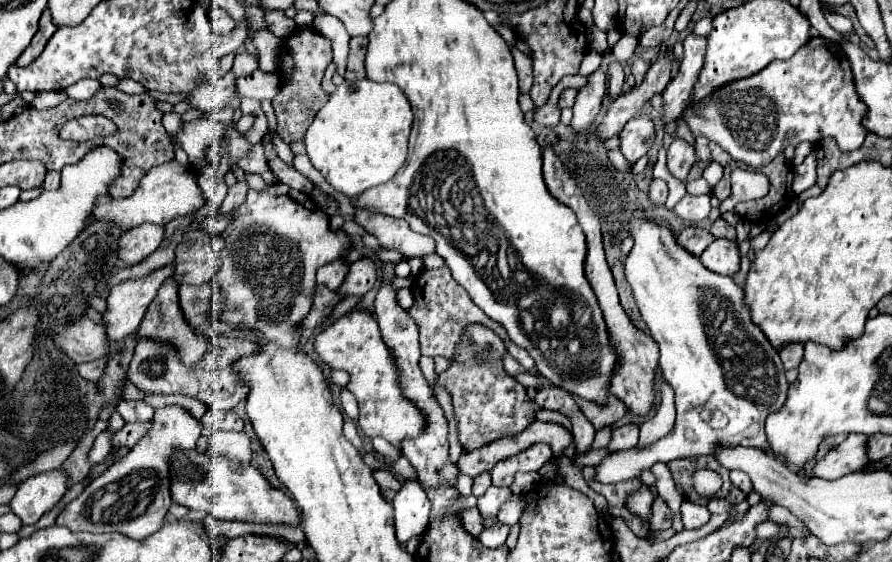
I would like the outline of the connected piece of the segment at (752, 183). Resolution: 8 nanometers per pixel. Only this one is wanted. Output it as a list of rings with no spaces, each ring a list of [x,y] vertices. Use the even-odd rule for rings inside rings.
[[[735,169],[731,173],[731,195],[721,201],[719,211],[727,213],[733,211],[733,207],[741,201],[751,201],[751,199],[761,199],[769,191],[769,179],[761,171],[751,171],[751,169]]]

